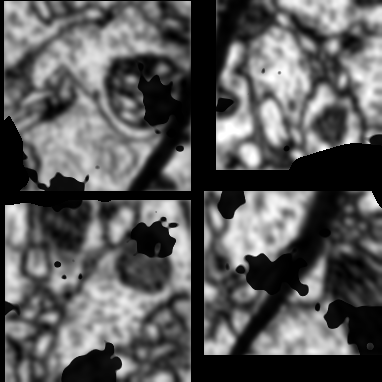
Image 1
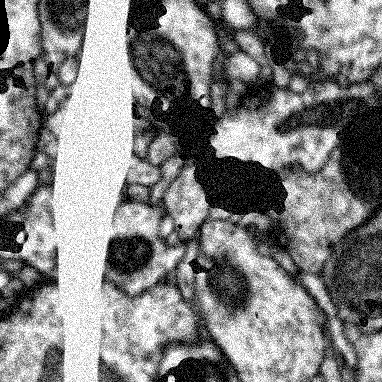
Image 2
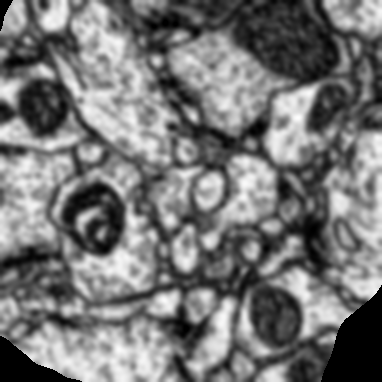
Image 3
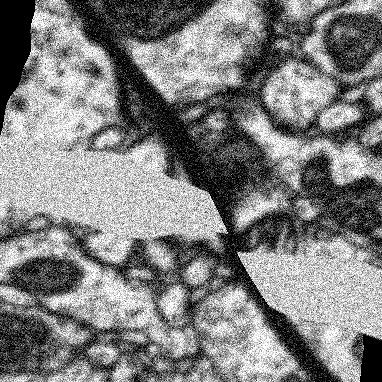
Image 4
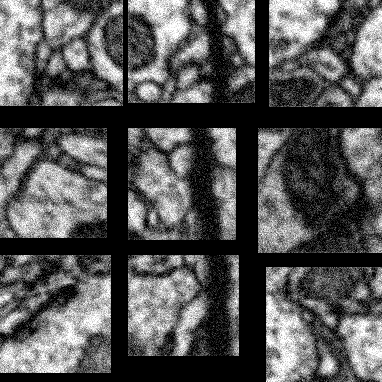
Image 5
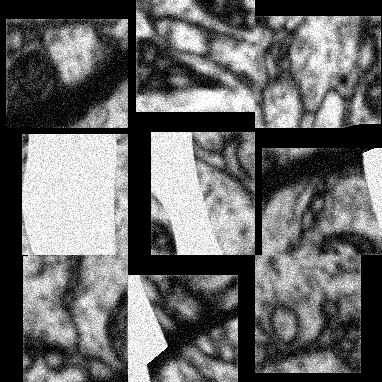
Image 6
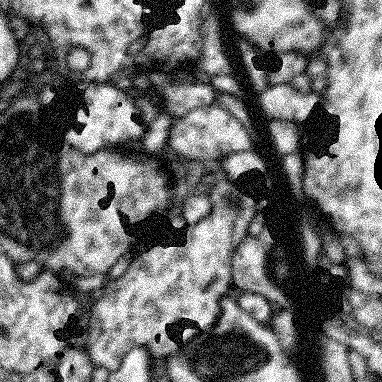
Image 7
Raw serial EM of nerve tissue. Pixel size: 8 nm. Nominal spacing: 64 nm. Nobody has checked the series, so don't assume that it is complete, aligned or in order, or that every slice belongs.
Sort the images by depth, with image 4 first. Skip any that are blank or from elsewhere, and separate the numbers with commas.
4, 1, 6, 7, 3, 5, 2

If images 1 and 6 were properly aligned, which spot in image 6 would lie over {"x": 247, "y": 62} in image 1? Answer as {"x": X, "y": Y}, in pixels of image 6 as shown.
{"x": 352, "y": 46}

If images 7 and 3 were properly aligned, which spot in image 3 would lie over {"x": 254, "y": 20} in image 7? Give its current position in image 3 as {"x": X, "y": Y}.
{"x": 295, "y": 371}

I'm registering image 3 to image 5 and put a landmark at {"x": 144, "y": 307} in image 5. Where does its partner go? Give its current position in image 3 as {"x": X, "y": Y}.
{"x": 32, "y": 185}

